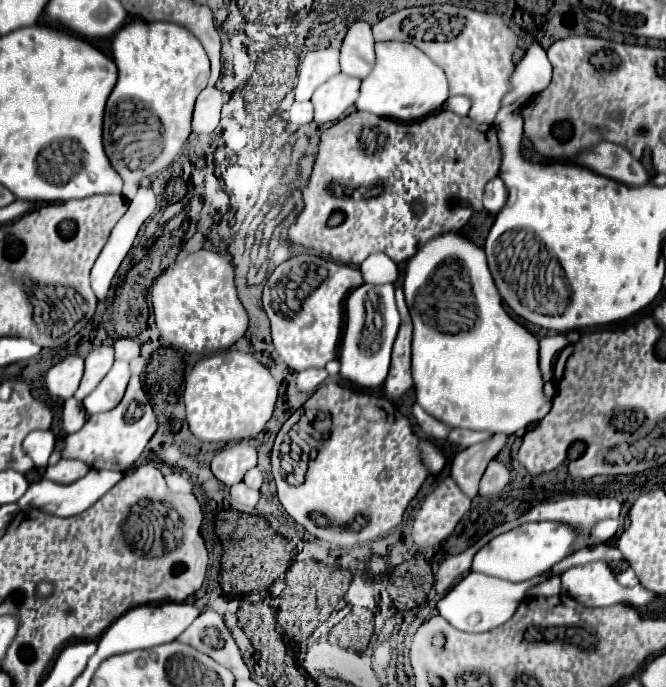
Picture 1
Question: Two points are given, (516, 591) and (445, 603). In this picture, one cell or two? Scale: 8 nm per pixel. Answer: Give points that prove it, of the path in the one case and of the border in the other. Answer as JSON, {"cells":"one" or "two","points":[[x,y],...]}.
{"cells":"one","points":[[481,600]]}

